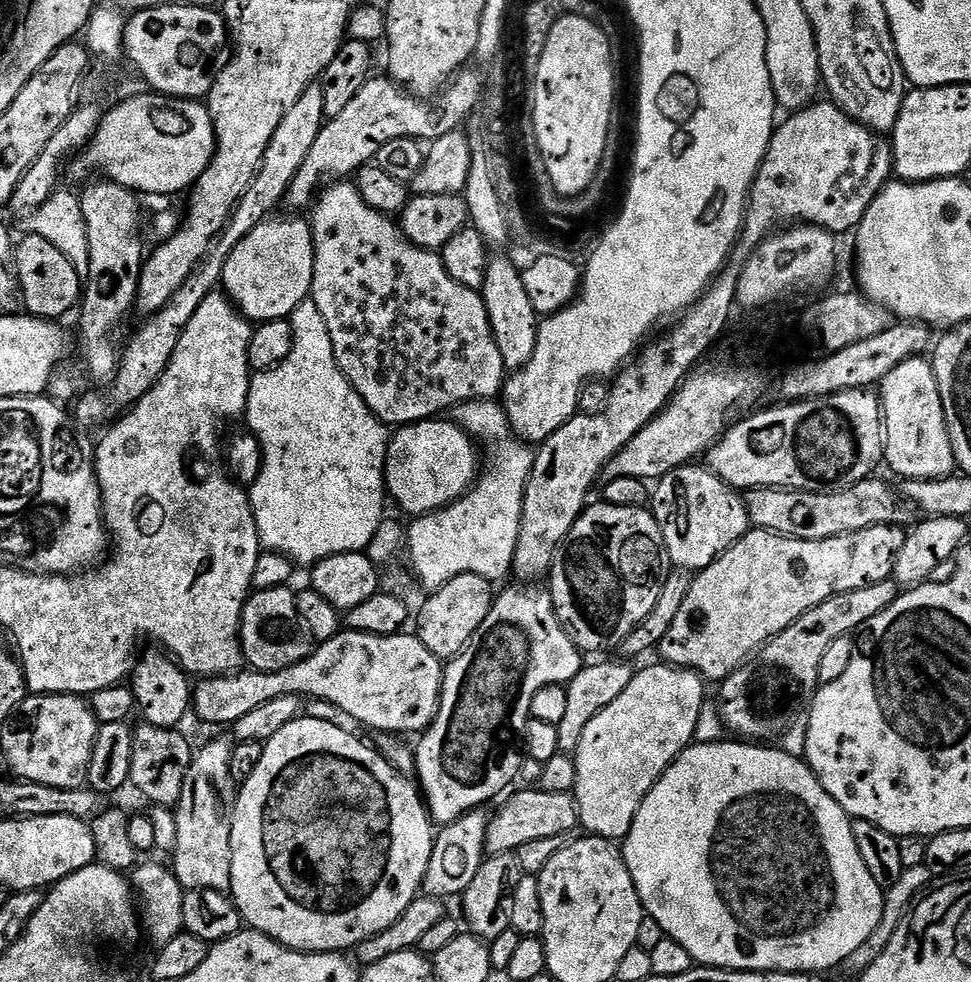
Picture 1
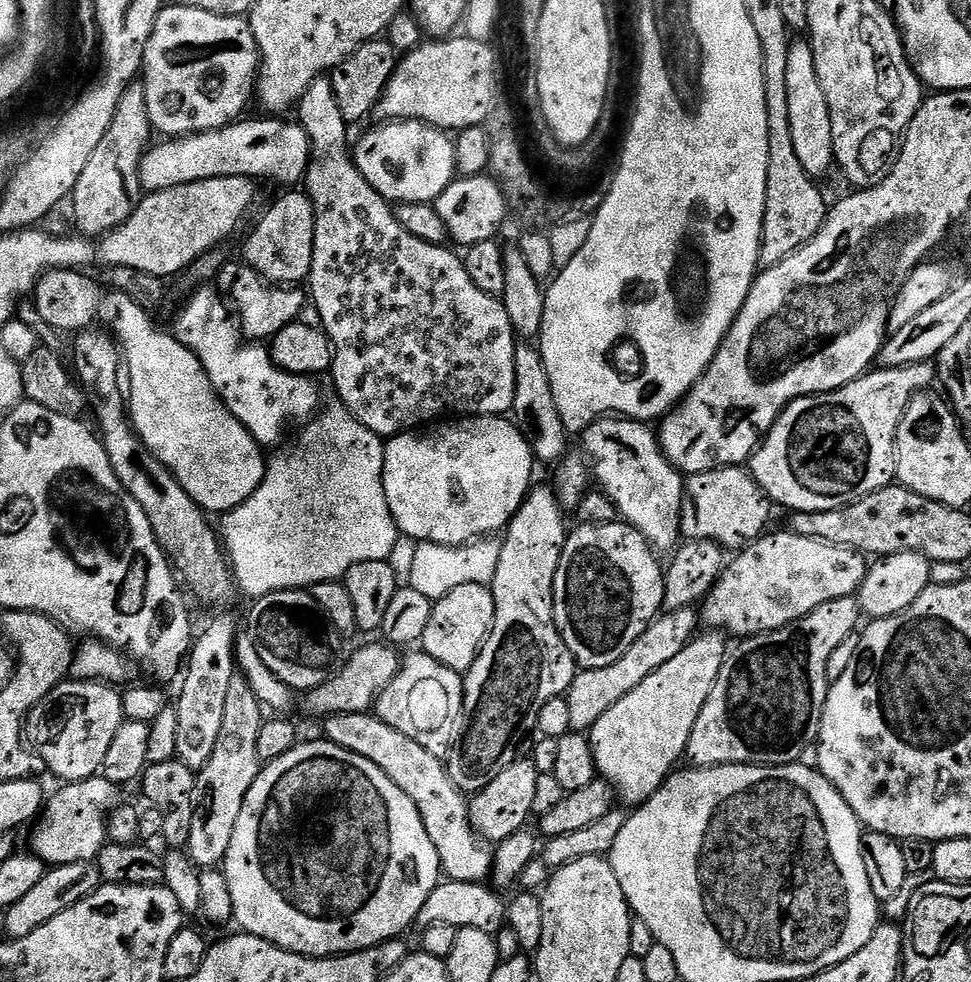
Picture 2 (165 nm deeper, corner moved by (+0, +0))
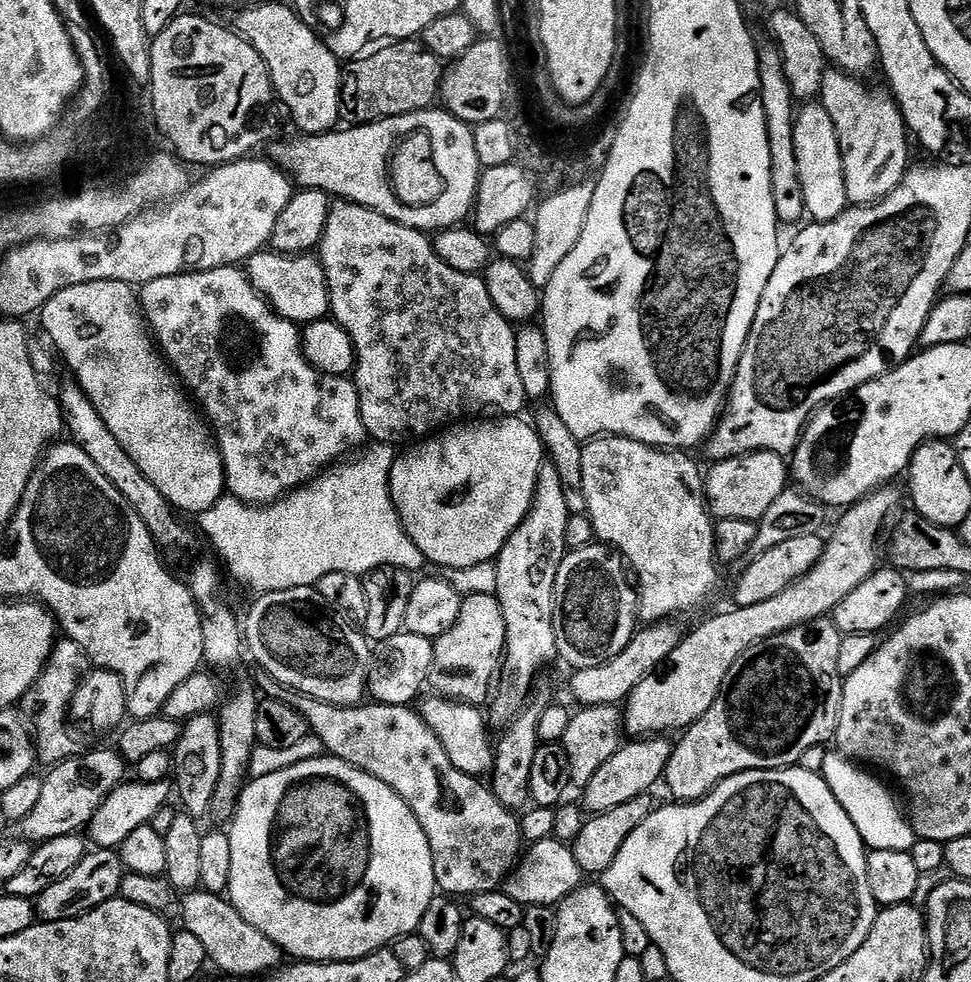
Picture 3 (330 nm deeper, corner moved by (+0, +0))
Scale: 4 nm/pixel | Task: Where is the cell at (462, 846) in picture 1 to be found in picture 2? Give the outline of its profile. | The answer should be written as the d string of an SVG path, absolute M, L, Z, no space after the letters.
M531 758L513 759L512 763L506 765L502 774L490 782L481 792L475 793L468 800L468 821L476 835L485 842L498 845L510 834L525 831L528 816L533 815L535 786L537 785L540 773L537 772Z

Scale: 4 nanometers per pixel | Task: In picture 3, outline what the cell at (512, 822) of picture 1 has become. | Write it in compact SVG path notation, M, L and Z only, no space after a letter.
M660 734L621 743L614 758L607 760L599 768L598 774L594 774L594 778L590 778L590 782L582 790L583 811L588 814L599 814L606 810L614 810L614 806L622 806L630 802L630 798L649 795L653 791L651 788L663 781L673 747L673 741Z

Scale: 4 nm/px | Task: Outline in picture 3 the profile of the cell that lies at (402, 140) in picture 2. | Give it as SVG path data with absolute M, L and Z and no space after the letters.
M433 106L422 112L386 118L373 124L348 126L343 130L345 132L296 134L293 140L281 139L271 145L270 159L276 167L284 169L301 189L313 188L327 192L336 200L366 206L394 222L419 228L425 234L463 225L467 221L464 219L473 215L482 169L478 150L474 150L474 131L457 116Z

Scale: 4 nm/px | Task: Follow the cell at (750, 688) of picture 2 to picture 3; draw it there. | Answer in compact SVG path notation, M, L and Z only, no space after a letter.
M830 618L811 620L808 624L794 626L782 634L774 634L774 638L766 638L762 642L750 646L750 650L746 650L746 654L738 654L738 662L734 662L734 666L730 666L730 670L722 682L722 690L718 690L718 698L714 698L710 710L706 710L706 714L702 714L700 720L695 720L687 728L683 735L681 735L684 737L680 741L678 739L675 741L672 753L670 754L670 762L666 766L662 781L663 787L668 787L668 792L672 795L669 797L676 802L701 800L703 796L710 794L720 783L734 774L749 772L750 770L762 770L763 768L791 768L799 765L803 761L800 759L811 748L816 748L819 744L826 743L827 740L829 743L835 737L836 727L840 721L840 707L842 706L842 694L844 693L845 677L838 674L838 646L841 639L842 634Z

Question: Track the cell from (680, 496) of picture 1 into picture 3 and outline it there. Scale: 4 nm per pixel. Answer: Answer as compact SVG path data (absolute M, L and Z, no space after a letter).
M751 452L735 456L729 460L718 460L711 465L712 469L707 469L704 478L704 497L708 499L708 510L716 520L726 518L742 518L743 520L760 521L762 514L770 510L774 503L774 498L778 494L786 491L790 484L790 464L785 457L778 455L777 452Z

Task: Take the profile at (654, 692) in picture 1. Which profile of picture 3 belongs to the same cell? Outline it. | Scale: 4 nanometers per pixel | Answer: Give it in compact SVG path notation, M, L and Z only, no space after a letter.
M892 486L877 488L865 500L859 500L847 509L836 524L832 540L830 536L825 543L819 562L801 580L795 580L789 588L782 590L782 594L767 602L758 602L758 606L733 607L732 612L720 612L713 620L698 625L689 636L687 633L674 654L670 654L663 671L638 682L636 689L628 695L622 708L622 724L627 735L629 732L632 738L651 738L657 734L672 734L668 732L675 728L687 730L710 710L730 666L738 662L738 654L746 654L750 646L774 638L774 634L782 634L811 620L823 620L835 612L838 602L842 602L854 586L862 586L862 582L878 570L880 556L882 560L880 531L888 515L900 504L900 496L894 489Z

